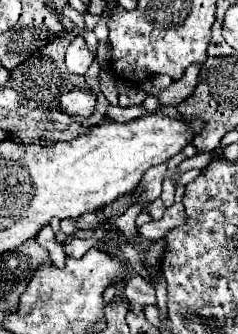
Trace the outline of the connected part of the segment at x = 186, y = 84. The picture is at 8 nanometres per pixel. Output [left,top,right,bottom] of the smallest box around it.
[160,65,202,105]

